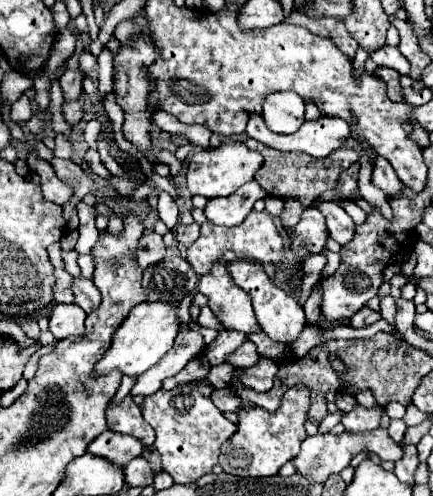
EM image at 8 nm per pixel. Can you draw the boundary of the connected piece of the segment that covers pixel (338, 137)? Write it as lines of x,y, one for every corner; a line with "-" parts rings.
254,114
248,122
246,134
270,148
282,152
306,152
314,158
326,158
334,150
342,148
342,142
350,138
350,124
336,116
320,116
318,120
304,122
296,134
272,134
262,116

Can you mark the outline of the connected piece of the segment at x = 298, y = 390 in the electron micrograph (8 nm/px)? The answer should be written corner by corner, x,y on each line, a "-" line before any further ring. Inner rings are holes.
294,386
282,396
282,404
276,412
264,408
240,410
238,432
222,446
220,466
224,472
234,476
276,476
278,470
300,454
300,444
306,438
304,420
310,410
310,394
306,386

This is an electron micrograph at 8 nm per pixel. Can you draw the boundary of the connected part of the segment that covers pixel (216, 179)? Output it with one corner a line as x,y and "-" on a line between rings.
224,142
218,148
200,150
192,156
188,170
186,170
188,188
190,188
192,194
200,194
200,196
206,196
206,198
230,196
242,184
250,182
260,166
262,166
262,154
246,148
244,142

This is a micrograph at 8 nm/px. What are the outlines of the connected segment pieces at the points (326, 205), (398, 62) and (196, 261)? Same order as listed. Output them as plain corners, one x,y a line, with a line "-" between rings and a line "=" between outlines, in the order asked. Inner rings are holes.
322,202
322,204
316,204
316,208
326,216
326,226
330,230
330,236
338,244
346,244
352,240
356,226
352,218
344,212
344,208
340,208
336,202
=
382,46
376,52
370,52
370,60
376,66
396,68
400,74
408,74
408,60
398,50
394,50
392,46
=
252,210
242,224
232,226
232,228
228,228
228,226
216,226
212,222
204,222
200,238
188,248
186,260
192,264
192,268
196,270
196,274
202,276
202,274
206,274
212,268
214,260
218,260
224,254
230,254
230,250
234,252
236,258
248,256
252,260
272,262
272,264
276,264
276,260
280,260
284,256
282,236
276,232
272,216
268,212
256,212
256,210

